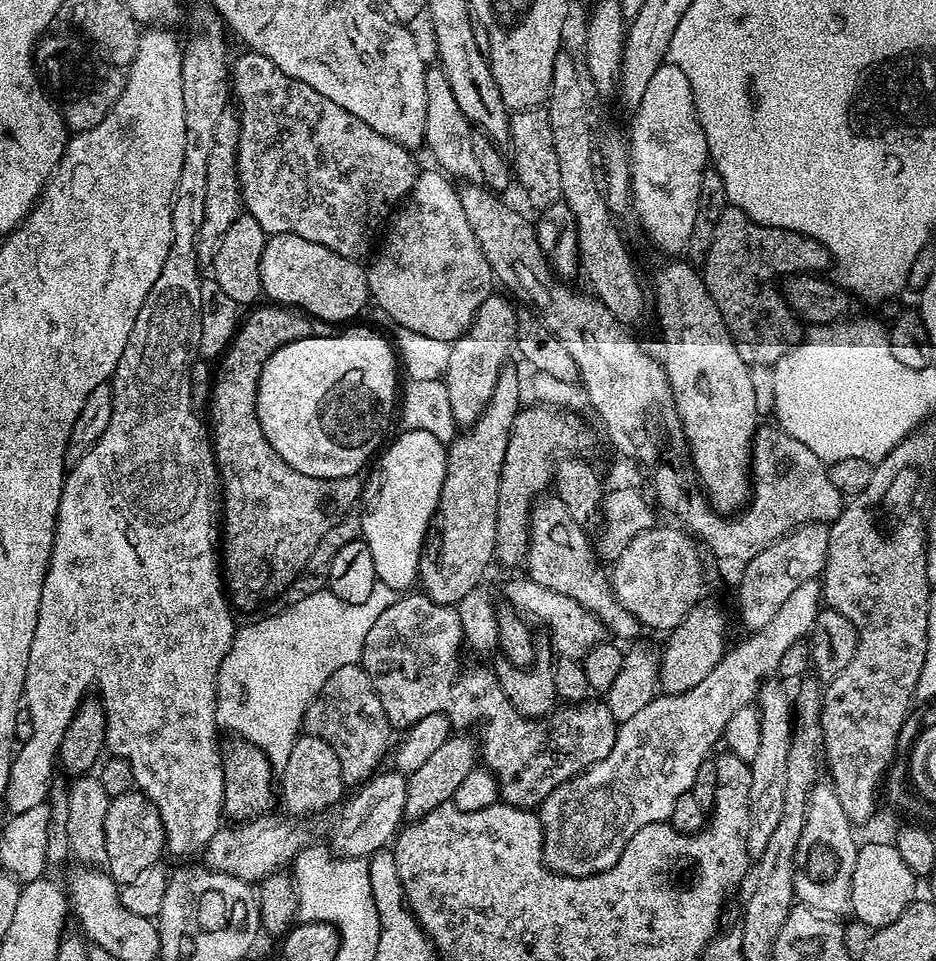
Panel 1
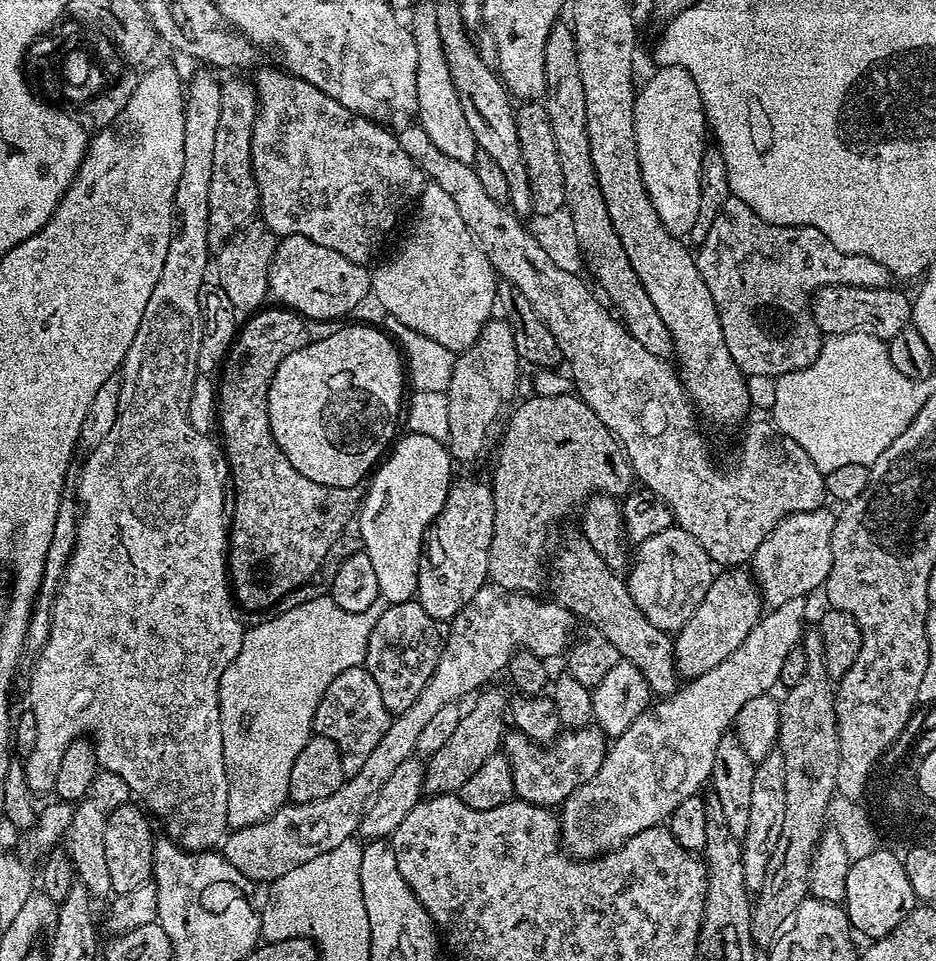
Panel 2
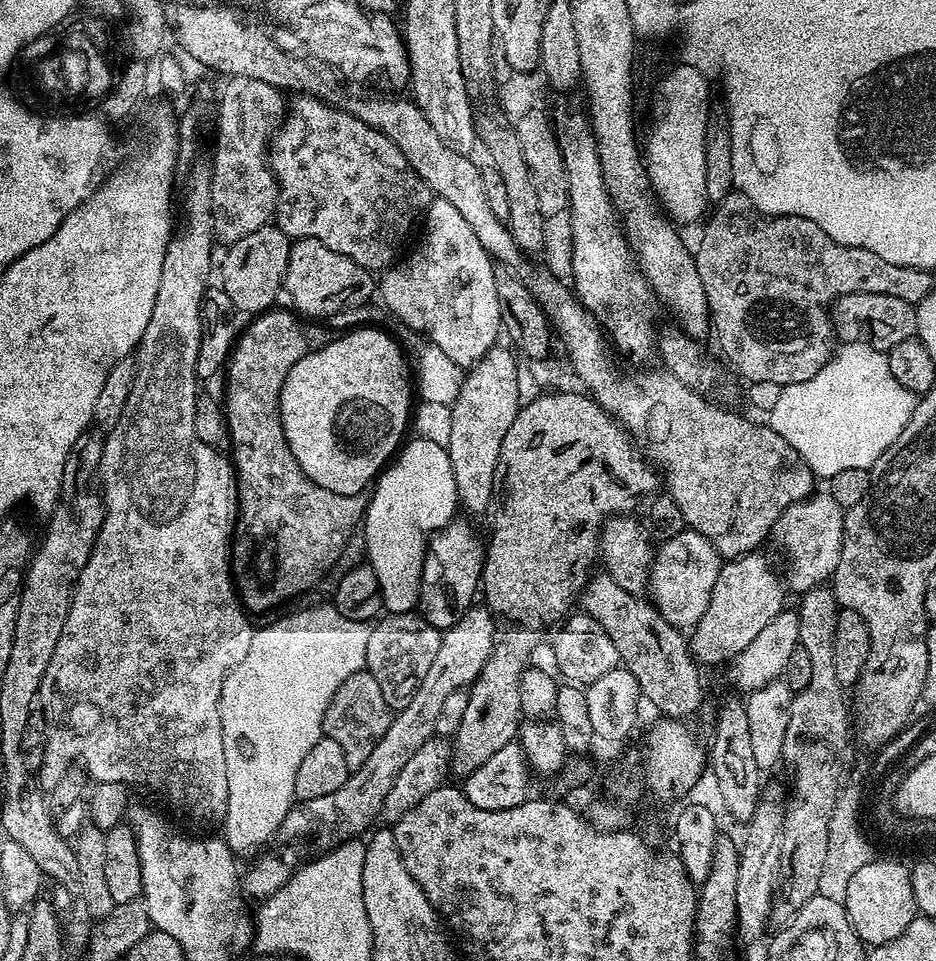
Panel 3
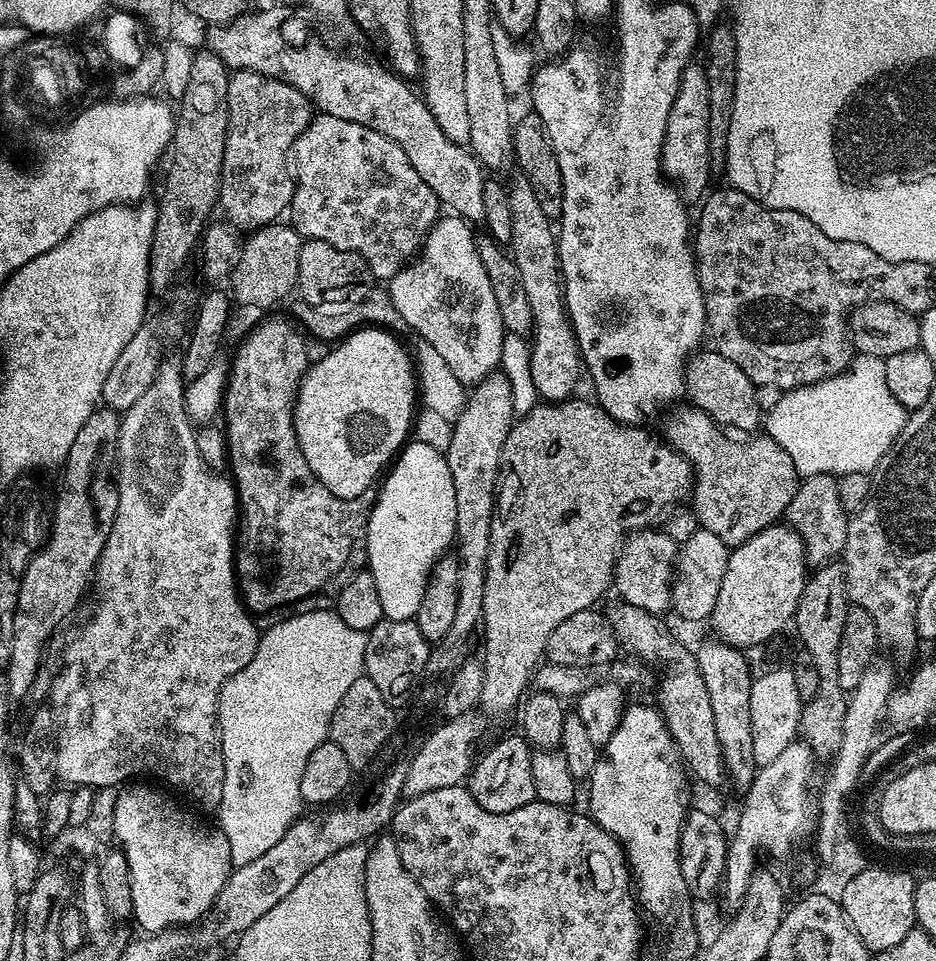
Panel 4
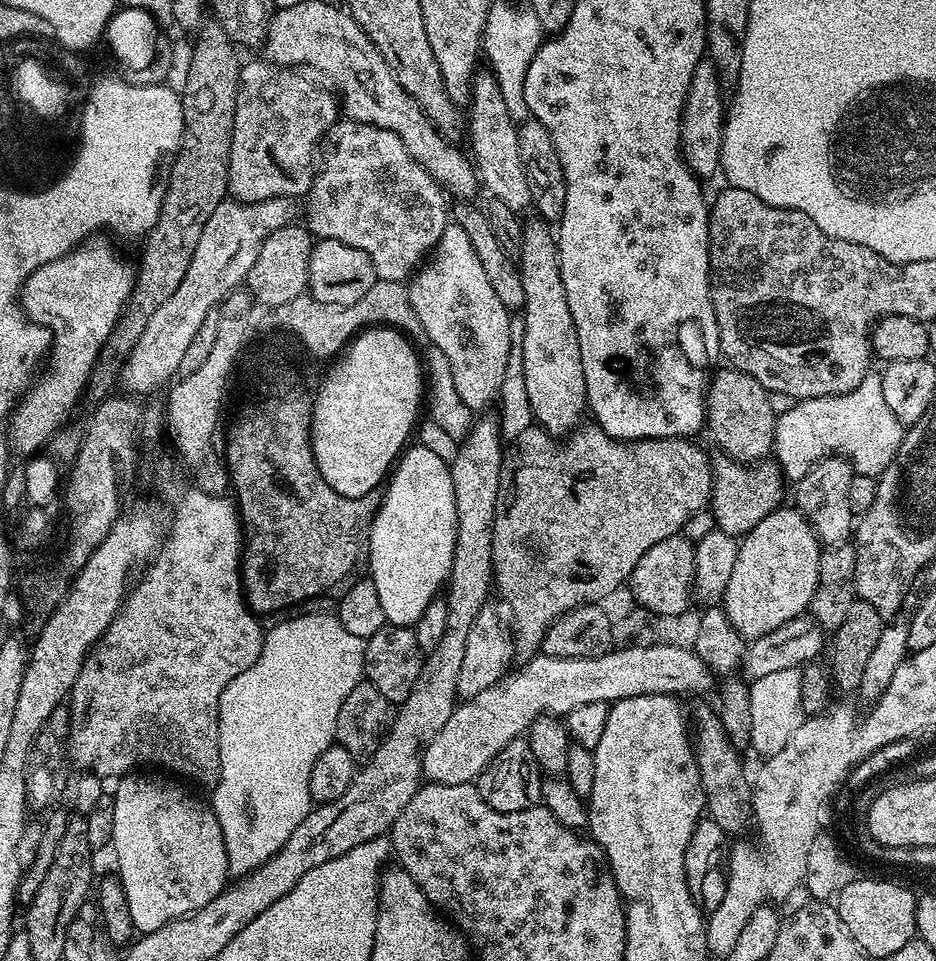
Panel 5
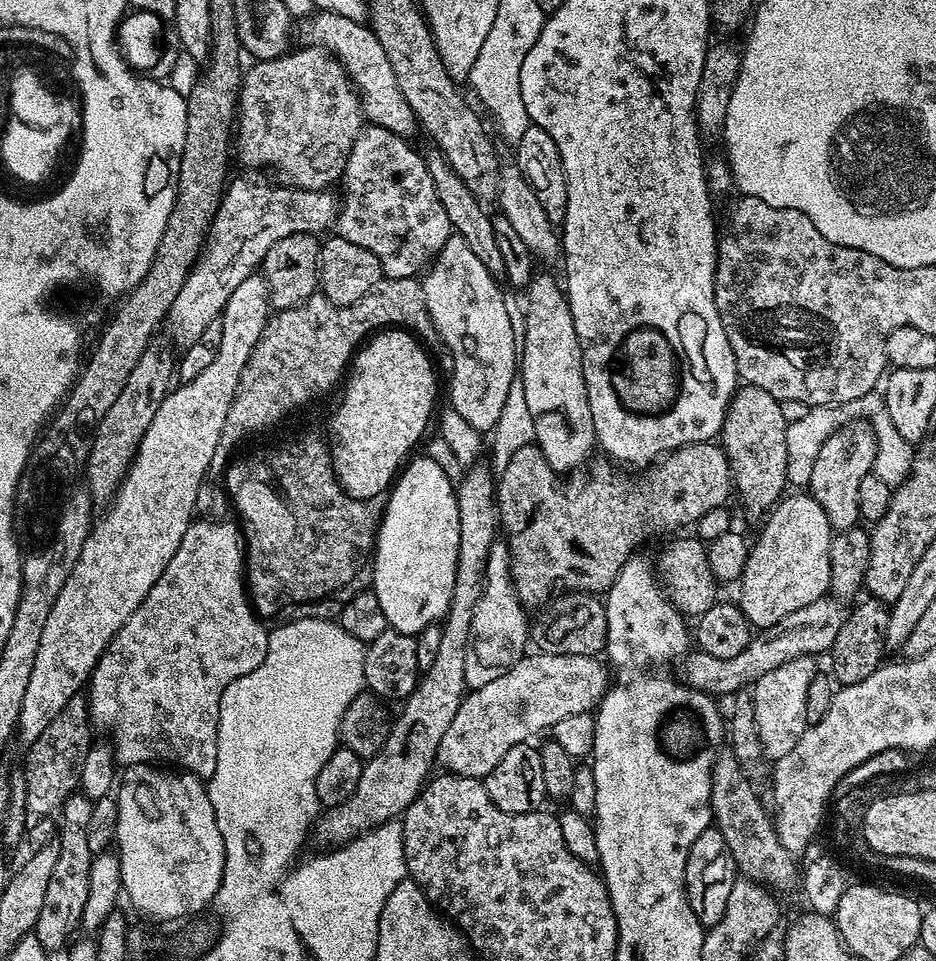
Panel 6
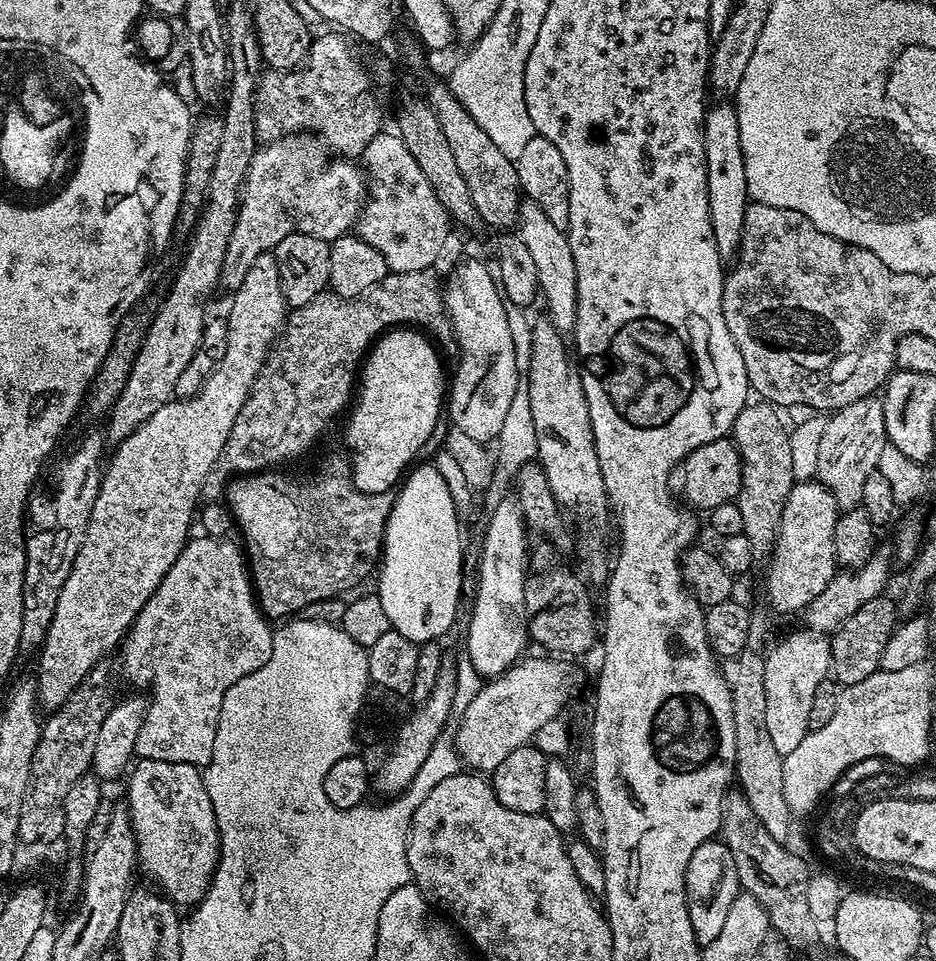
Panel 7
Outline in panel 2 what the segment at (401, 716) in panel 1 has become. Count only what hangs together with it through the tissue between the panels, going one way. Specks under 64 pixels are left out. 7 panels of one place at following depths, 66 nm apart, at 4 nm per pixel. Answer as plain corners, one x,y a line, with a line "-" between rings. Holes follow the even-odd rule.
415,599
407,600
401,604
388,604
385,607
384,613
378,618
378,622
374,622
374,630
370,630
370,642
366,650
363,667
368,669
374,682
378,682
378,691
382,693
382,702
386,702
388,712
399,714
410,710
410,706
414,706
418,694
422,694
426,682
438,666
445,639
446,632
441,621
435,620
430,614
426,614
426,610
422,610
422,606
-
587,726
561,731
551,746
537,744
525,732
512,730
505,735
502,752
512,767
515,795
531,804
555,809
580,784
590,782
602,770
609,747
609,741
598,727

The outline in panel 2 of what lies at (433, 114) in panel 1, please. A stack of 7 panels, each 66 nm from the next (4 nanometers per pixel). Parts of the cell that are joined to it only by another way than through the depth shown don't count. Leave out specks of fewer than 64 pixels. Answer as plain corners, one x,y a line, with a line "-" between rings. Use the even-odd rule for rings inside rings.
424,2
417,3
416,7
411,9
410,27
414,46
418,48
418,106
416,107
416,116
422,130
430,137
430,142
442,150
449,158
456,158
458,162
472,164
476,159
478,151
474,142
474,133
470,131
470,125
466,123
466,114
462,114
462,102
458,102
458,90
454,90
454,78
450,78
450,66
446,64
446,50
442,48
442,38
438,36
438,14
436,13
435,3

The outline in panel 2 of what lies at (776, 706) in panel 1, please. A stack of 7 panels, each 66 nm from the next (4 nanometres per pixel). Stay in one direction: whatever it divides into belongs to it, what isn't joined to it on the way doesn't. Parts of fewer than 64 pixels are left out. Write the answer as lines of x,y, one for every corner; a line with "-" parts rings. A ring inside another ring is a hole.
773,750
755,764
754,786
750,786
750,802
746,806
748,825
742,835
742,870
749,893
759,892
768,873
770,858
774,854
776,840
782,835
782,822
786,818
786,758

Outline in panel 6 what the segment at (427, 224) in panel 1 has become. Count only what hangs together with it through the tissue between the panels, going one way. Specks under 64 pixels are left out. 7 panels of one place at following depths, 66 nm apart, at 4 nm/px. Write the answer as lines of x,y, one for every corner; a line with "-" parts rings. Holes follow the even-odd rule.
455,234
442,246
430,265
430,270
422,276
426,310
436,328
439,343
444,343
454,358
454,368
450,373
452,381
448,384
450,407
462,414
474,430
481,434
491,433
498,418
502,418
502,406
506,406
506,394
518,379
518,346
514,342
514,330
510,327
510,314
506,314
505,289
499,288
497,277
482,266
478,254
466,246
466,238

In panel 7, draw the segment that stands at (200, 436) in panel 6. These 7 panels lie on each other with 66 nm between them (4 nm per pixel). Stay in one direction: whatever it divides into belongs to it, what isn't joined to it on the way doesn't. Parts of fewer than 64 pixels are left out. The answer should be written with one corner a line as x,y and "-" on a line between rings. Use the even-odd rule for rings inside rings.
272,252
258,254
254,266
250,266
250,270
246,270
246,278
242,278
242,286
238,286
234,289
231,296
232,305
229,306
228,317
226,317
226,323
228,325
226,354
222,354
222,362
218,362
218,366
210,374
208,381
200,387
198,394
183,398
173,398
166,406
160,407
155,414
150,414
150,418
146,418
146,422
142,422
142,426
135,428
130,435
115,445
116,453
114,453
113,456
111,453
110,459
103,469
100,477
98,498
94,498
94,510
90,510
90,526
86,526
86,534
82,538
82,546
78,546
78,558
74,558
74,566
70,566
70,578
66,578
66,586
62,586
62,594
58,594
58,606
54,606
54,618
50,622
48,633
44,636
43,644
39,645
38,648
40,661
37,662
36,673
34,673
36,698
39,707
43,709
45,713
51,714
55,712
57,708
60,708
62,702
66,702
66,698
70,698
70,694
74,694
74,690
86,678
86,674
90,674
90,670
97,667
97,665
103,661
100,659
102,659
111,648
112,651
119,649
124,637
128,634
129,628
132,627
132,623
136,621
136,615
142,610
142,606
146,606
146,602
152,597
154,590
158,590
158,586
162,582
162,578
170,570
170,566
174,566
178,554
183,550
184,545
188,543
190,533
193,531
193,529
191,530
192,522
194,526
194,517
198,512
196,499
201,499
202,489
208,477
208,471
220,461
220,455
226,446
226,438
230,438
230,430
234,430
234,422
238,418
238,414
242,410
246,398
252,393
252,388
256,385
256,380
260,377
262,369
264,369
264,363
268,361
268,357
278,337
283,333
286,327
290,309
288,303
284,300
282,278
278,274
278,262

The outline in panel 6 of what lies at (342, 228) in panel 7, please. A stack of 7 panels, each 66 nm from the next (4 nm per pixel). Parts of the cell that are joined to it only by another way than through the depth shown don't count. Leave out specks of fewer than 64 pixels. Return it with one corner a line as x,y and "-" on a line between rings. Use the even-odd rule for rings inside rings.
259,171
249,172
252,172
249,176
233,175
225,187
218,210
212,215
212,225
208,227
200,257
186,282
182,282
174,306
170,306
166,328
172,331
177,349
189,348
219,321
226,302
230,302
230,294
263,265
266,250
270,250
274,242
288,238
290,234
327,233
336,223
338,200
331,196
331,191
290,188
283,182
271,184
266,177
256,173

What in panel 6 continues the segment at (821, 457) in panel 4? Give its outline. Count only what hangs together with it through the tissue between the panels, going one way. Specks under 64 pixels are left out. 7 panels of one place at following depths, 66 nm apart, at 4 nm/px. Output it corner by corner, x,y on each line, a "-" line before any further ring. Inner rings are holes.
869,394
860,400
855,400
843,406
829,406
827,408
814,408
799,401
781,400
782,418
788,421
786,430
786,474
789,485
800,490
805,487
810,478
810,470
814,466
814,458
818,458
818,450
830,434
843,428
853,418
863,418
872,425
872,433
876,435
876,453
872,463
872,472
882,478
882,482
893,486
901,484
912,471
913,445
890,422
890,414
884,405
884,397
880,394

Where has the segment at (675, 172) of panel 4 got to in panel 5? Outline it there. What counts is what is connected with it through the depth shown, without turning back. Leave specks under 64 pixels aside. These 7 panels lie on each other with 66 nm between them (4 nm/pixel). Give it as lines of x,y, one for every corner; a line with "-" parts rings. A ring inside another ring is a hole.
702,59
694,70
694,78
690,78
684,113
680,116
680,147
684,160
697,178
717,175
720,172
720,137
726,119
725,108
726,100
720,90
716,66
711,59

